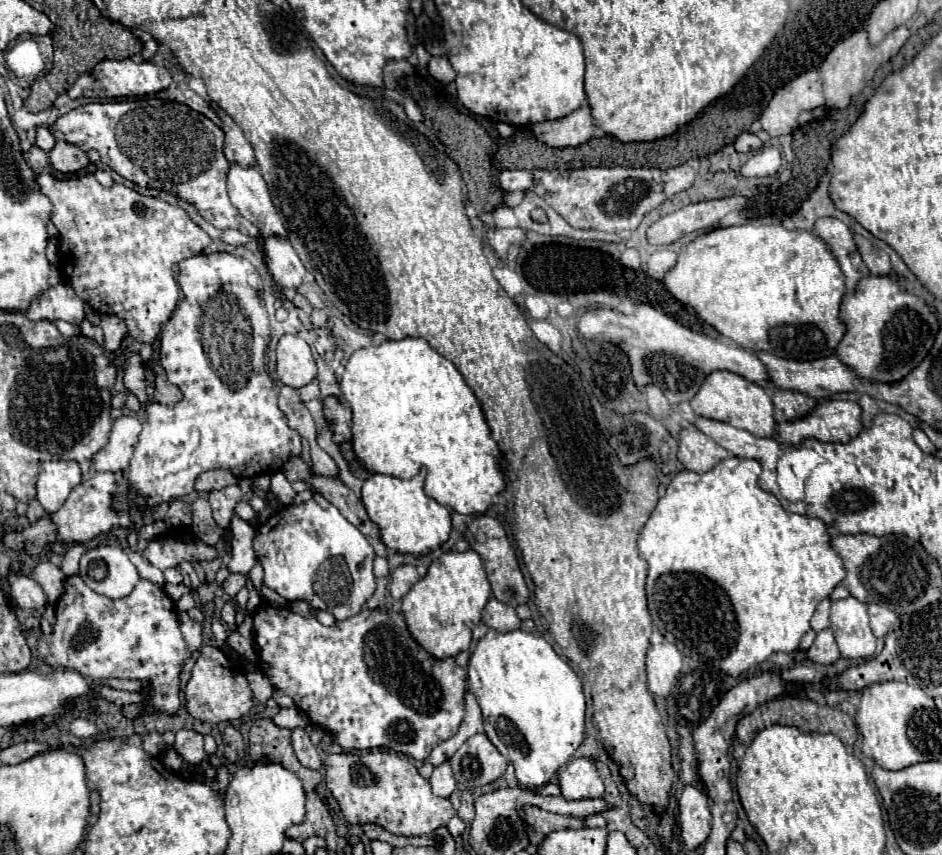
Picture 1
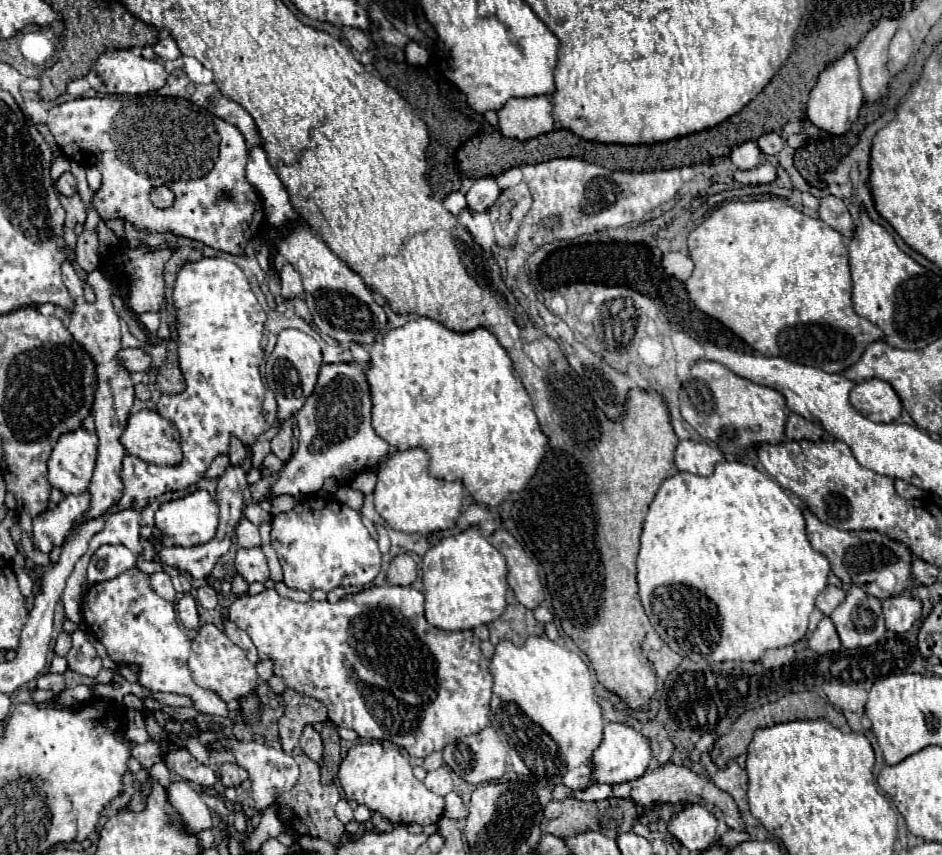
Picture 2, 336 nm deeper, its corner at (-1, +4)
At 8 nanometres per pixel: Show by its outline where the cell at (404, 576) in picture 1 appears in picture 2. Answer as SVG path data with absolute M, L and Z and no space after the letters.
M398 554L392 558L390 568L388 568L388 584L396 586L410 586L416 580L416 562L408 554Z

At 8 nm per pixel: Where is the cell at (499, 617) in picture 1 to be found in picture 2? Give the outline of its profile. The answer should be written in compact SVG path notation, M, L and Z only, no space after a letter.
M510 590L506 600L508 600L508 606L504 614L498 620L488 624L492 644L498 644L500 640L510 640L522 646L528 636L546 636L544 626L534 618L532 610L524 608Z

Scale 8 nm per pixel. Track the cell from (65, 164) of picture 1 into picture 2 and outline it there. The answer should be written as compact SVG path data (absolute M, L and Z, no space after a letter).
M64 172L58 180L56 180L56 192L62 196L74 196L76 194L76 180L70 172Z

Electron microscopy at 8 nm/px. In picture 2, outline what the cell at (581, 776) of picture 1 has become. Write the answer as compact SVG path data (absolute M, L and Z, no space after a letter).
M606 722L604 726L604 740L594 750L594 782L608 782L608 784L620 784L628 780L636 780L646 772L652 758L650 742L644 734L640 734L636 728L620 724L620 722Z

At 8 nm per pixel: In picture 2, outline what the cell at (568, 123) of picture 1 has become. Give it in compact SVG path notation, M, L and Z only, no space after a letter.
M550 96L510 98L498 112L498 128L508 138L528 140L550 132L554 126Z

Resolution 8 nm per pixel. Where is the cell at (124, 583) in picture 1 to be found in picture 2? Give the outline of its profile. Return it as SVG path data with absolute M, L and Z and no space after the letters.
M100 546L90 560L88 566L88 582L98 584L104 580L112 580L122 572L134 568L136 556L126 546Z

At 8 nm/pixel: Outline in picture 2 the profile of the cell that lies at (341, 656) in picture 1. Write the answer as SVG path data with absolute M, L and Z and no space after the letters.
M372 586L368 590L354 594L354 596L346 596L334 604L330 604L328 600L324 600L324 602L310 600L306 604L300 604L290 598L278 596L276 590L264 590L256 596L250 596L250 594L238 596L228 608L228 620L234 622L240 630L248 632L248 636L256 644L262 660L268 660L268 658L274 660L274 674L282 676L286 680L288 688L294 688L300 694L314 696L316 700L322 700L328 708L328 718L338 728L354 730L360 738L390 740L390 742L406 748L406 752L410 756L426 758L428 754L442 750L446 744L450 744L450 740L458 740L460 736L468 736L468 734L478 734L482 728L486 728L490 724L488 712L490 712L490 696L492 696L492 676L490 676L490 660L482 656L480 640L472 634L472 630L446 632L446 630L440 630L440 628L428 624L424 618L424 594L412 586Z

